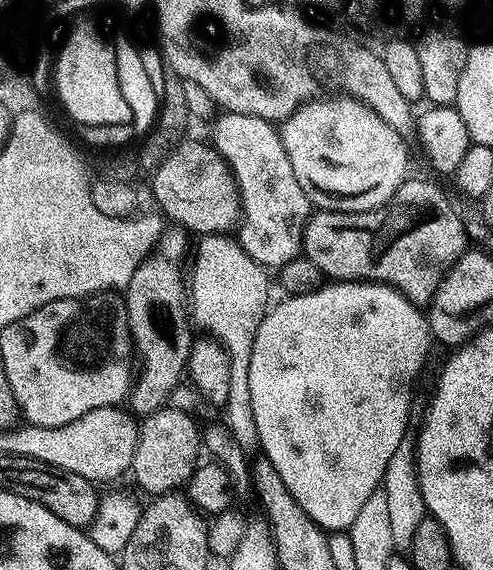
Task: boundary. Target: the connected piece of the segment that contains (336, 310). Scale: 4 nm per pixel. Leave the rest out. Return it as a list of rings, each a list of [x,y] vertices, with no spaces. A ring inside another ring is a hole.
[[[329,281],[311,293],[290,295],[282,298],[282,303],[274,302],[268,308],[253,338],[251,345],[251,365],[247,373],[247,385],[251,385],[251,413],[255,413],[255,429],[260,454],[265,455],[271,465],[275,465],[283,485],[295,497],[295,501],[321,526],[326,533],[348,532],[355,517],[362,512],[363,505],[375,491],[382,486],[388,462],[395,451],[406,442],[405,430],[409,427],[409,410],[413,407],[413,386],[429,359],[429,320],[426,312],[402,293],[386,283],[366,283],[364,281]]]

